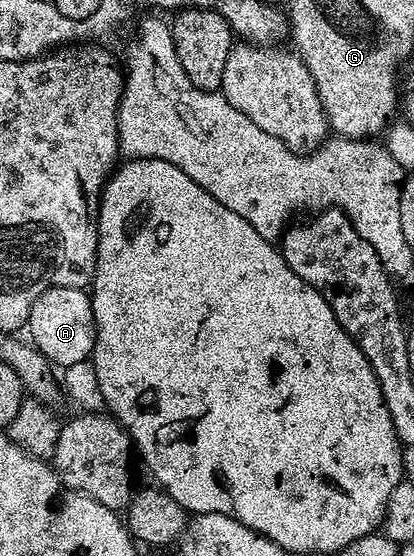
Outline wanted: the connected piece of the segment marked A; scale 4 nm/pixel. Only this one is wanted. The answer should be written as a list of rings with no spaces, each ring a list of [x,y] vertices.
[[[47,287],[30,309],[26,331],[32,334],[32,346],[37,347],[49,364],[57,368],[65,369],[75,362],[88,361],[96,344],[96,322],[92,312],[91,294],[83,287]]]

